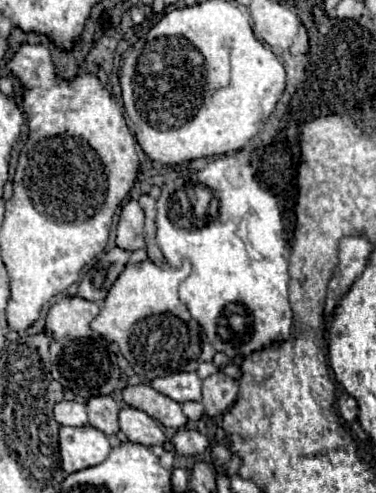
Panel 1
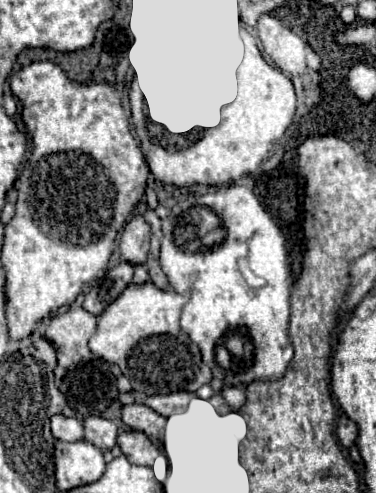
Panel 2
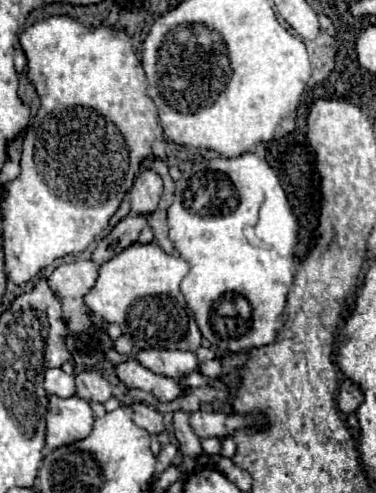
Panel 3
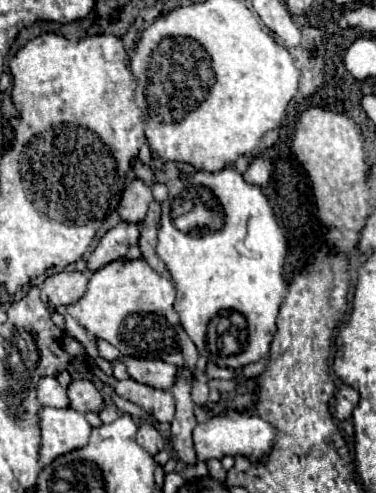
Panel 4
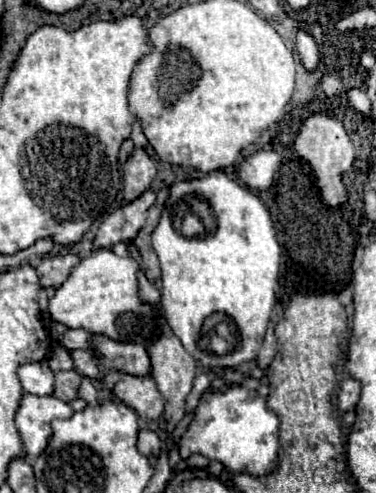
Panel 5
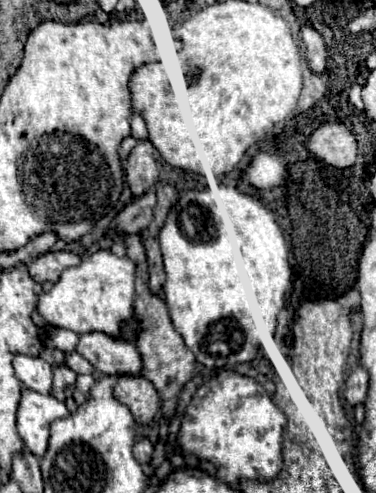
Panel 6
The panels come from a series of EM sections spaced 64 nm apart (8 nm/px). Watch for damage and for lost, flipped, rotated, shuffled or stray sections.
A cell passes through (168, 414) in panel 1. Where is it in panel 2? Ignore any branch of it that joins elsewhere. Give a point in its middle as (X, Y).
(140, 418)

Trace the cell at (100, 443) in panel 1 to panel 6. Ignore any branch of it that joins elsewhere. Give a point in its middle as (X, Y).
(35, 413)

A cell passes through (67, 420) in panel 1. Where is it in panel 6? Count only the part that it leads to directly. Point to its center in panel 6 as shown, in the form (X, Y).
(33, 373)

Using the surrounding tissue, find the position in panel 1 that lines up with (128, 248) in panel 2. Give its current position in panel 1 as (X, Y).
(124, 227)

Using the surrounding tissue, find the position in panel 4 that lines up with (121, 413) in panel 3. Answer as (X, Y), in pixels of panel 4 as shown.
(121, 430)

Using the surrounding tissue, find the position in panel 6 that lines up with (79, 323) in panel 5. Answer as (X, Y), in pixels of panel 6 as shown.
(78, 326)

